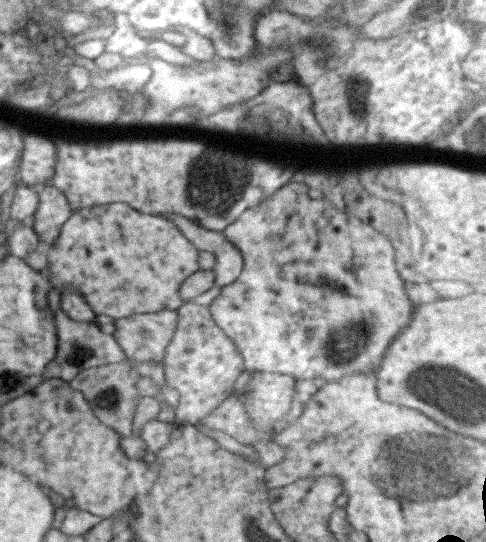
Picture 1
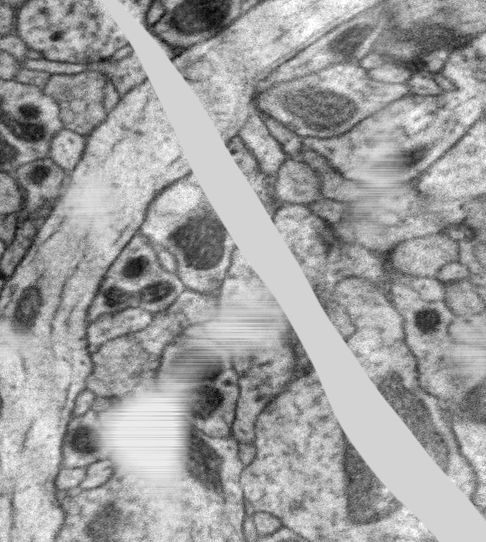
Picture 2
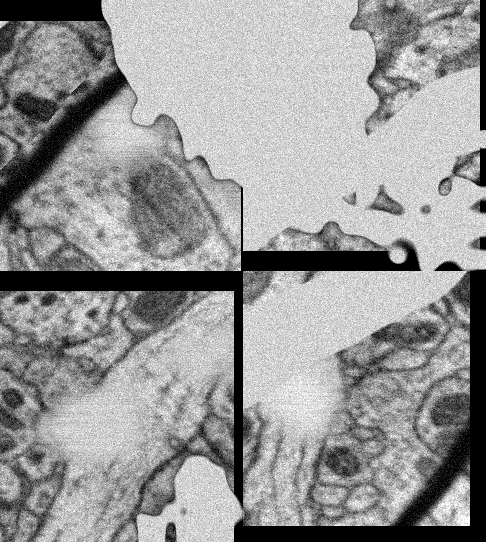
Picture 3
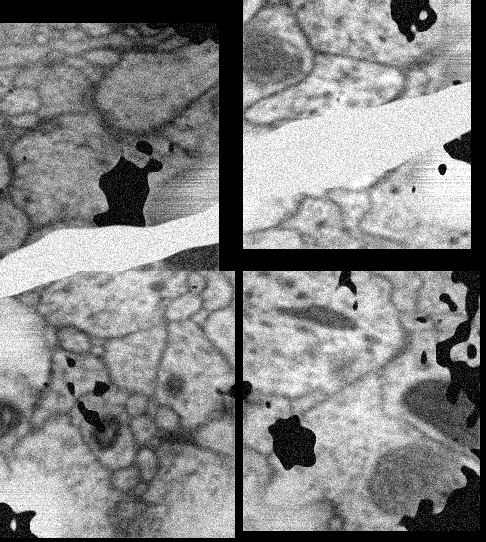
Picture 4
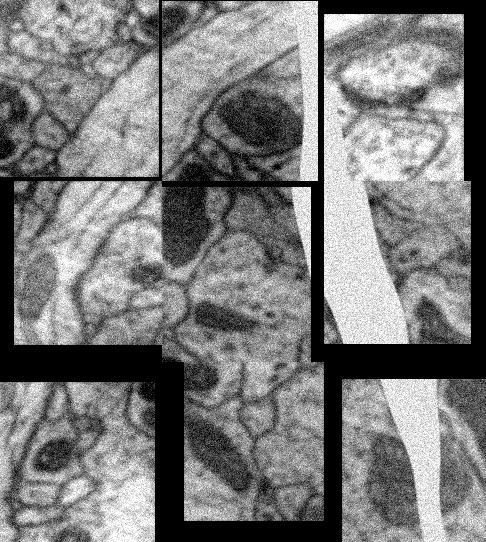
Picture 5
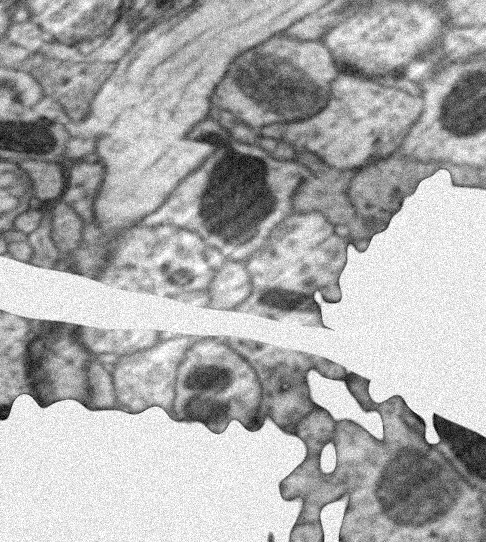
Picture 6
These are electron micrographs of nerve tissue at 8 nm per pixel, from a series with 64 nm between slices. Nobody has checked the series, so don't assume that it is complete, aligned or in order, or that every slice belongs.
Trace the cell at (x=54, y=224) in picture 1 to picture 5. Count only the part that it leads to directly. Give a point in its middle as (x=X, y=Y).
(x=34, y=219)

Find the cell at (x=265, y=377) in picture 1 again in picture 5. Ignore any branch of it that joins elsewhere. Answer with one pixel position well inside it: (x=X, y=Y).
(x=258, y=418)

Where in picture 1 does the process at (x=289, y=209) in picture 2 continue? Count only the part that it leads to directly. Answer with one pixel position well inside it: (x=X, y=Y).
(x=312, y=292)

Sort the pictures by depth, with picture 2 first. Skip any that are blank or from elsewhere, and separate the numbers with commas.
2, 3, 5, 6, 4, 1

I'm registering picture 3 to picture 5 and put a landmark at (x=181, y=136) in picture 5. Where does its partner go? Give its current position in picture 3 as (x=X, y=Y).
(x=184, y=417)

